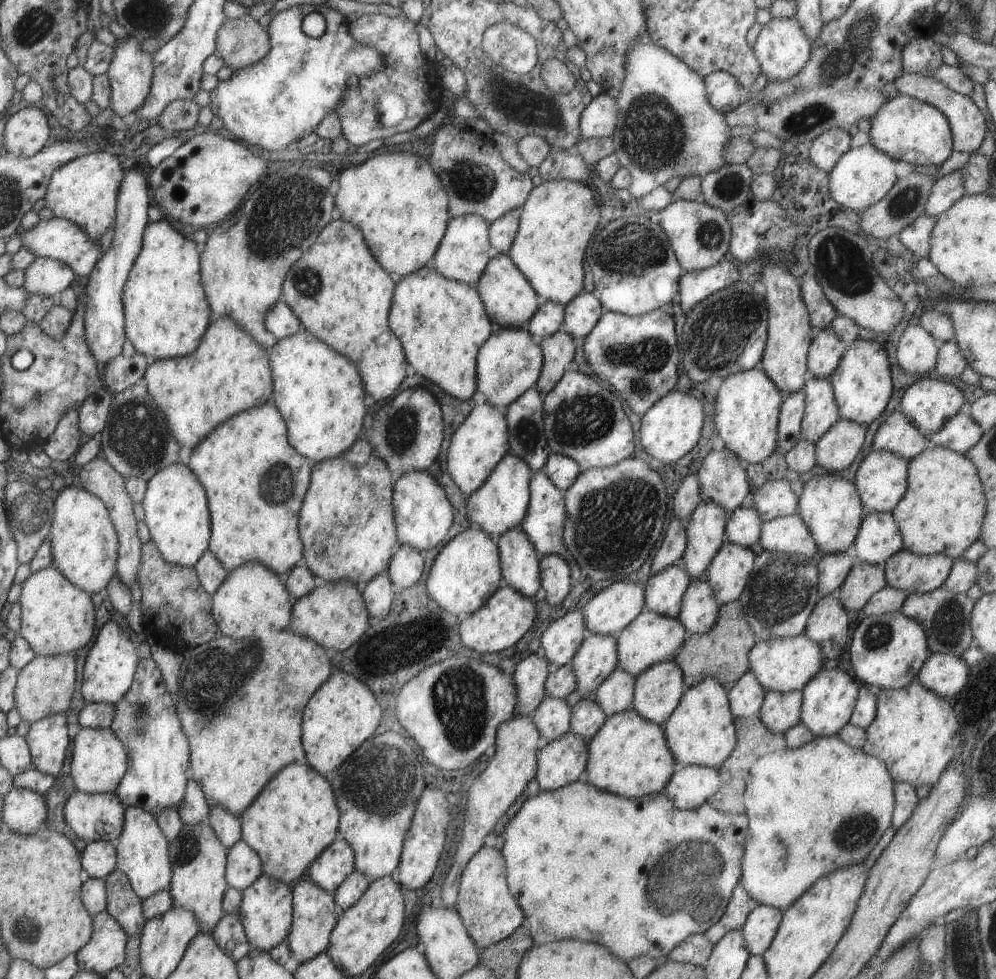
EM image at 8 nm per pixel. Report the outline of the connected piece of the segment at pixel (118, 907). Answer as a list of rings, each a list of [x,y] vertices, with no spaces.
[[[113,869],[105,878],[106,911],[121,925],[128,936],[139,935],[145,919],[142,900],[133,892],[129,880],[119,869]]]

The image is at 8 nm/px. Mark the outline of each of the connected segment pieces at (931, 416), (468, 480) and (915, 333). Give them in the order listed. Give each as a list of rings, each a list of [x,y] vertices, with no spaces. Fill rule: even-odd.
[[[937,376],[918,379],[904,390],[899,409],[921,434],[928,436],[941,427],[965,401],[963,392]]]
[[[485,402],[475,405],[451,435],[446,452],[446,467],[451,480],[465,496],[477,490],[497,462],[509,452],[507,427],[506,418]]]
[[[907,324],[895,348],[898,365],[911,374],[933,372],[938,346],[939,342],[921,326]]]

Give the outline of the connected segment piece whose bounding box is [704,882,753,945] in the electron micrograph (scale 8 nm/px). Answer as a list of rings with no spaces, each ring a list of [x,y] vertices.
[[[740,882],[733,887],[730,901],[726,904],[724,913],[717,922],[713,923],[705,932],[704,937],[711,944],[715,944],[726,932],[740,929],[749,911],[753,907],[752,898]]]

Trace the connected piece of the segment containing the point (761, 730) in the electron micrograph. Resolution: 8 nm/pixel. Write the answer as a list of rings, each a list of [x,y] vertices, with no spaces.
[[[751,715],[748,717],[736,717],[734,720],[736,728],[736,745],[731,751],[731,754],[721,763],[718,768],[718,775],[721,779],[721,790],[717,800],[713,806],[721,808],[719,812],[735,812],[734,814],[741,814],[744,812],[744,804],[742,803],[742,796],[744,793],[744,777],[747,776],[749,767],[756,760],[757,757],[765,753],[782,752],[785,750],[786,742],[784,733],[774,733],[766,728],[761,722],[760,716]]]

